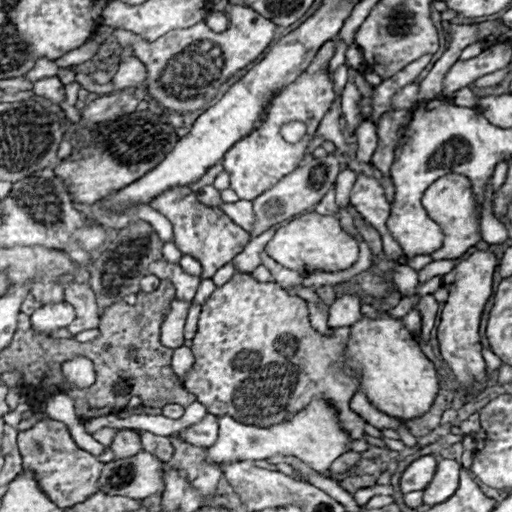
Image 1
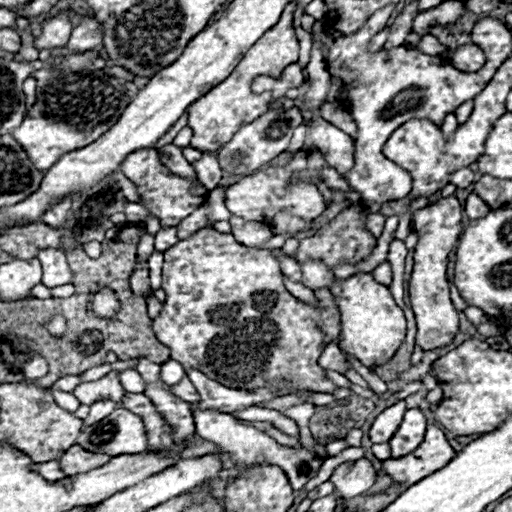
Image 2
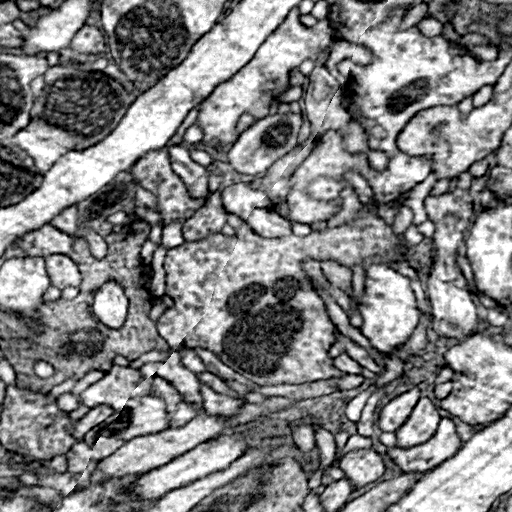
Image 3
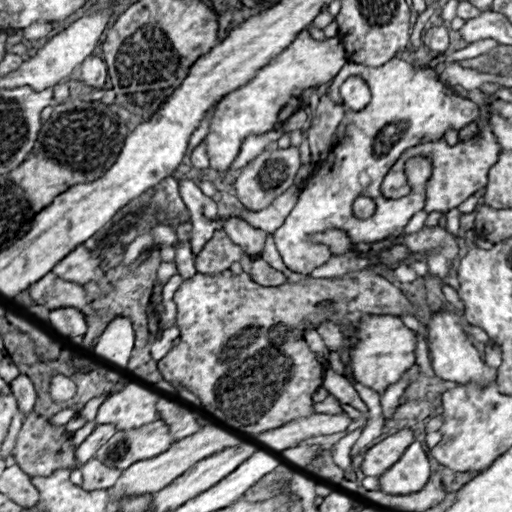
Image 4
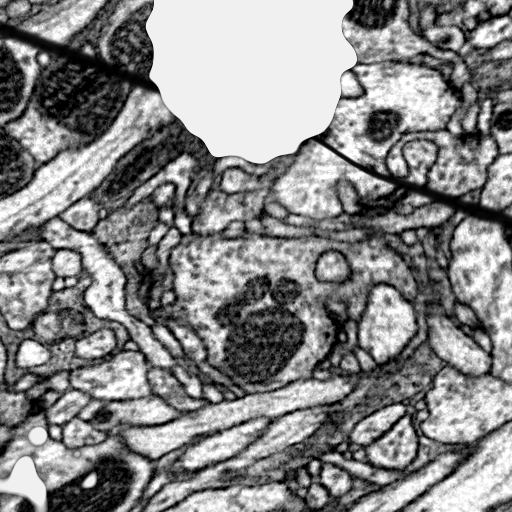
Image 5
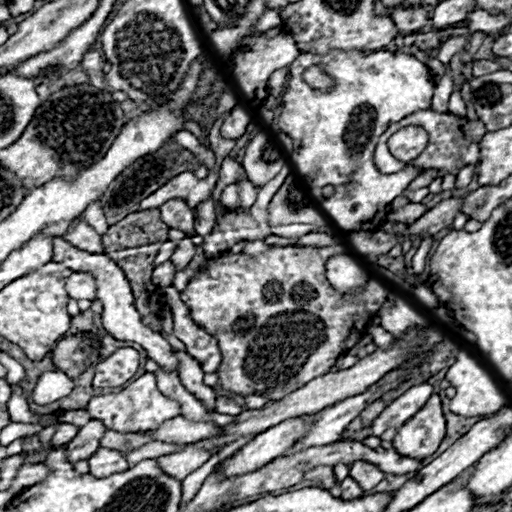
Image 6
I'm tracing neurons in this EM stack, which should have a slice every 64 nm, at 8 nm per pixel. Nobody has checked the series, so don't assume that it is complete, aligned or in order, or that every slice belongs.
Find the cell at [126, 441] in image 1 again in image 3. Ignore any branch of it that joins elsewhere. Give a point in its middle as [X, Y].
[95, 416]

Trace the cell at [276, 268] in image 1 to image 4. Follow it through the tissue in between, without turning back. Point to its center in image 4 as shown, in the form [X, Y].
[262, 273]

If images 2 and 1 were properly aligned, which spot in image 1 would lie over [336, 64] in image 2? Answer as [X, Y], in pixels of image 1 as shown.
[372, 115]

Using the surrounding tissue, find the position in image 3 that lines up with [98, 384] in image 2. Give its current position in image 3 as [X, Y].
[101, 384]

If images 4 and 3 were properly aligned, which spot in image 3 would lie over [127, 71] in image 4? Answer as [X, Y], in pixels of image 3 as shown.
[127, 44]

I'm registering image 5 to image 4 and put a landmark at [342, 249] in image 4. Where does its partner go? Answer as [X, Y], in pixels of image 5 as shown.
[350, 200]

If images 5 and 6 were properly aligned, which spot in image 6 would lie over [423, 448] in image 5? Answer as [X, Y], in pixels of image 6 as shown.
[455, 426]

